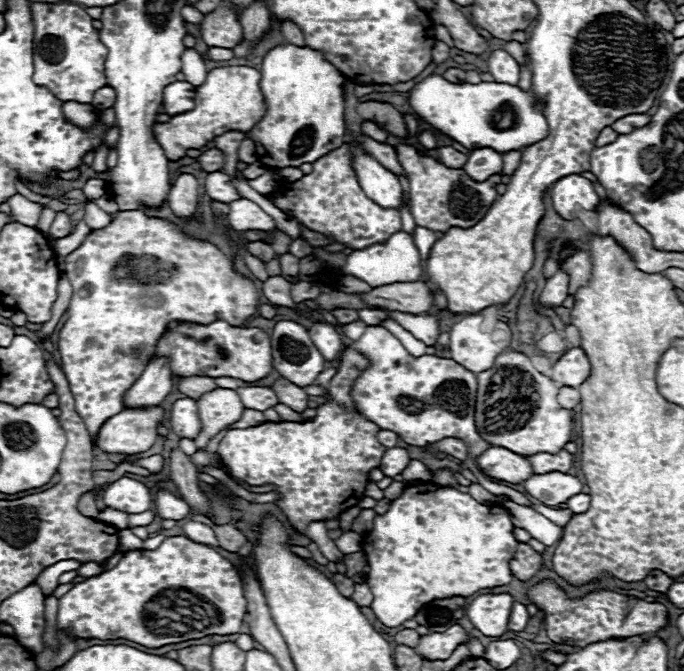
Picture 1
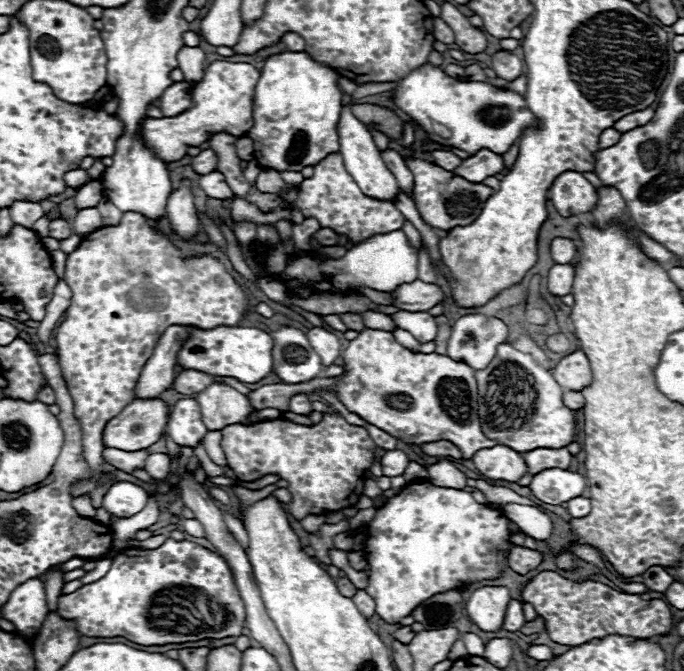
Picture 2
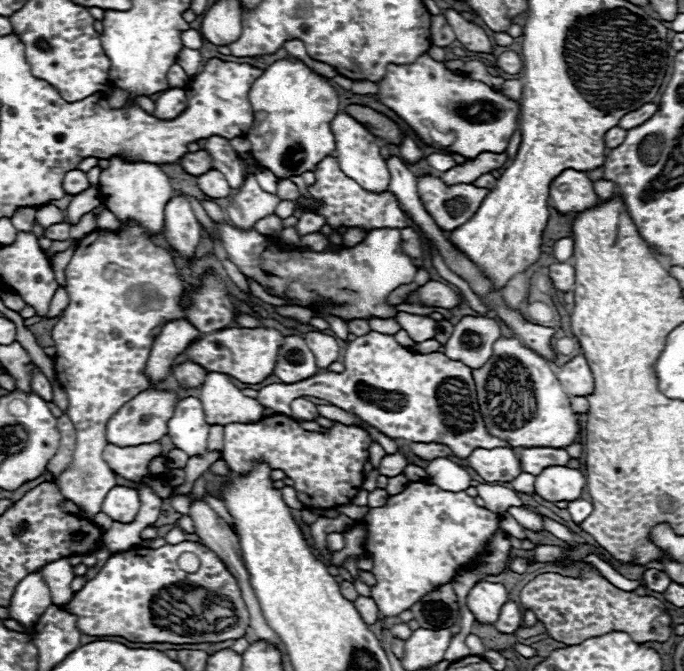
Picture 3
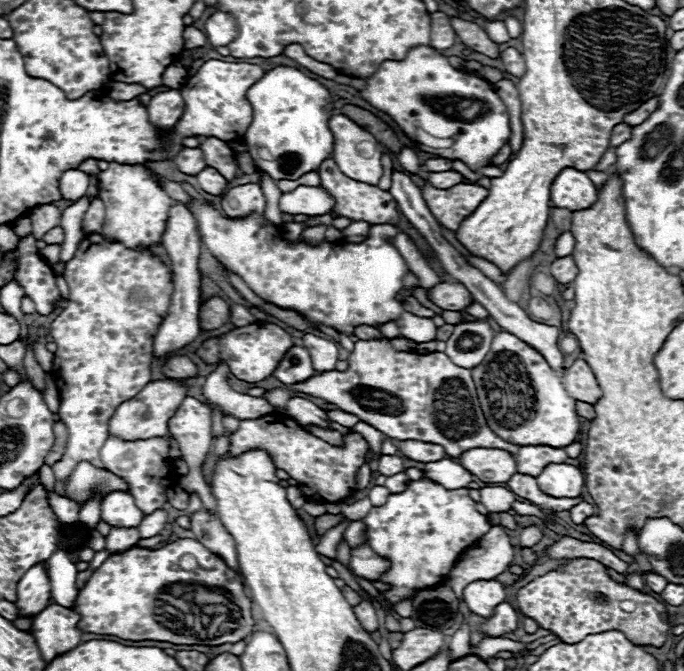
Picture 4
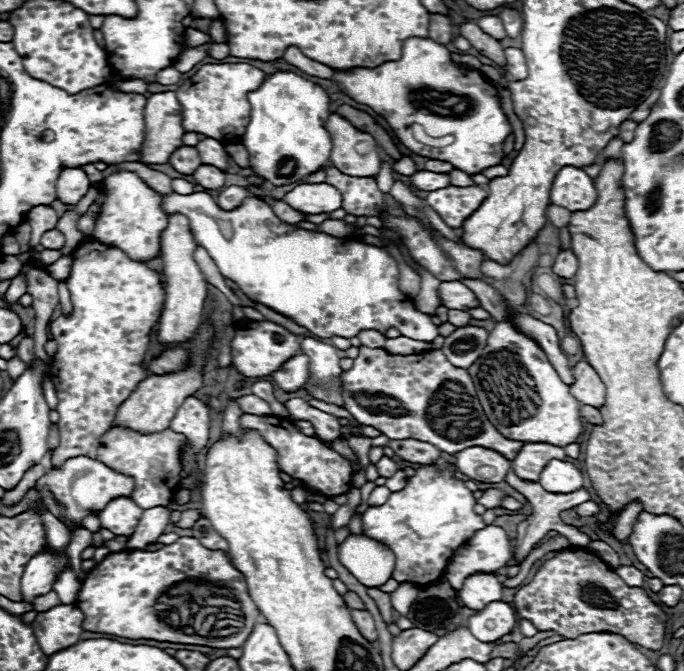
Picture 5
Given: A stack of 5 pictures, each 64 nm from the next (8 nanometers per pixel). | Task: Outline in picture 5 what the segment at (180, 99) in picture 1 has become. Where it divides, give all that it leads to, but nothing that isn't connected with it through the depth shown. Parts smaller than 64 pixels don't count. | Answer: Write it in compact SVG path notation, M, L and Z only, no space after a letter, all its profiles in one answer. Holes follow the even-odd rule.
M174 92L152 94L144 108L146 144L142 148L144 164L164 164L170 154L182 146L182 106Z

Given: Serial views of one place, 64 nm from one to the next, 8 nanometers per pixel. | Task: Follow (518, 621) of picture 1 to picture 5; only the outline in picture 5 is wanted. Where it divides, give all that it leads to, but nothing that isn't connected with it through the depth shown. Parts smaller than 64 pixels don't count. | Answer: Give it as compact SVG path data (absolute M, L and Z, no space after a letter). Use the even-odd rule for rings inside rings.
M492 602L482 612L476 612L468 620L468 630L480 642L492 642L510 634L512 628L518 624L516 610L506 602Z

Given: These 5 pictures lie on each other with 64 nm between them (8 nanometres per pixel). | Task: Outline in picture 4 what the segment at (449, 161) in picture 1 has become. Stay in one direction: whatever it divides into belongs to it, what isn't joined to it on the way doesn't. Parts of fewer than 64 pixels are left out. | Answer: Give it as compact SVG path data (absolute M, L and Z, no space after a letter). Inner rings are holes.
M428 158L426 162L424 162L424 166L426 166L426 170L428 172L446 172L446 170L452 170L452 160L448 160L448 158Z

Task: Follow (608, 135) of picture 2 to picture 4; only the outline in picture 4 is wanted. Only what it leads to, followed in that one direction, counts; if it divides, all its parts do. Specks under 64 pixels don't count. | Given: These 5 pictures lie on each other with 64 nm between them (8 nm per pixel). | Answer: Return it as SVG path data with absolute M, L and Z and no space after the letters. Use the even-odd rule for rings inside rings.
M628 124L614 126L614 130L610 134L610 146L620 146L622 142L626 142L630 138L630 132L632 132L632 126L628 126Z

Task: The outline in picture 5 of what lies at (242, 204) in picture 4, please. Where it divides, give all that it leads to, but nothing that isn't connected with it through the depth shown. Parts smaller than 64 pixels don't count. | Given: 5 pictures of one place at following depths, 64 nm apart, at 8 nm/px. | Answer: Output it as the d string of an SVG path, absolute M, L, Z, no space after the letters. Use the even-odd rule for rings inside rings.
M228 186L228 188L222 188L218 192L218 206L222 206L224 210L234 210L238 208L252 192L248 188L242 188L242 186Z

